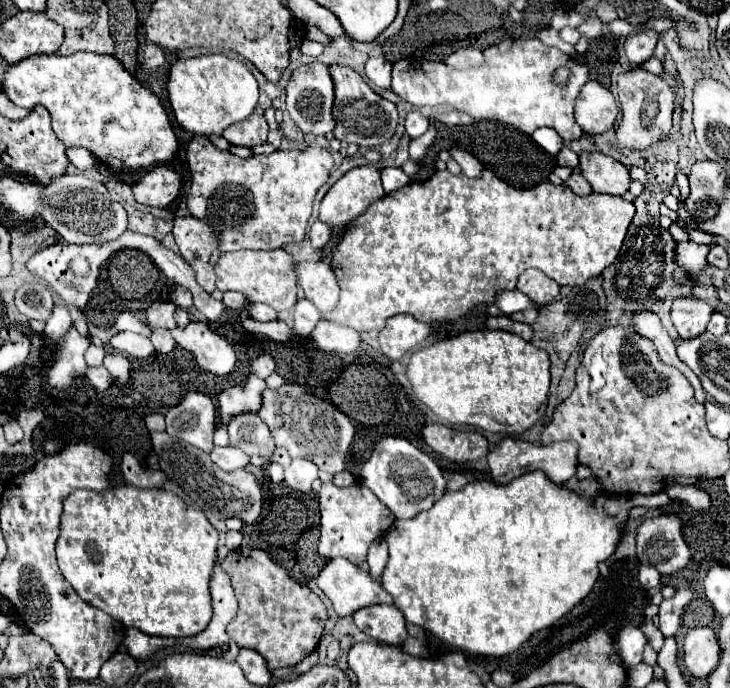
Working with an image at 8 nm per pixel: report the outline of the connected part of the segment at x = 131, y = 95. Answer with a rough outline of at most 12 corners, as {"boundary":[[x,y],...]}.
{"boundary":[[33,55],[5,95],[113,171],[177,157],[159,97],[113,55]]}

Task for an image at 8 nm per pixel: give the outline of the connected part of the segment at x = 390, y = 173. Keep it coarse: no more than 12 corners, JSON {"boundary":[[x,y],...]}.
{"boundary":[[399,167],[381,169],[385,193],[407,185],[409,177]]}

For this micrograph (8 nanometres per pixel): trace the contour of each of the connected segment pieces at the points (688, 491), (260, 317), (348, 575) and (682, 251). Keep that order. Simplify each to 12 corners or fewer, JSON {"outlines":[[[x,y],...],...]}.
{"outlines":[[[673,485],[665,493],[697,509],[711,505],[709,495],[695,485]],[[251,305],[257,321],[275,321],[277,311],[267,305]],[[347,559],[317,577],[339,617],[393,603],[379,581]],[[675,245],[673,279],[699,275],[709,263],[709,245]]]}

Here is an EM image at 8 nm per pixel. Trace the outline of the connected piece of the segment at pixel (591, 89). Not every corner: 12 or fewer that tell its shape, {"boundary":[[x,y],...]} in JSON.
{"boundary":[[587,81],[575,101],[575,119],[603,133],[617,117],[615,97]]}

